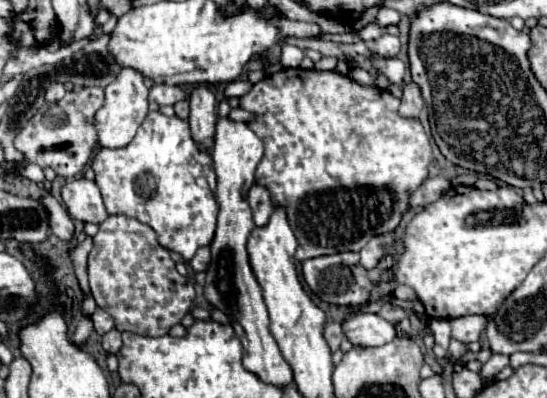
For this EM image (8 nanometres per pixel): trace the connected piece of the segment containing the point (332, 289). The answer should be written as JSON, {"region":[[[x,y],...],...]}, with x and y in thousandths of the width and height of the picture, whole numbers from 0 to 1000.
{"region":[[[618,633],[607,643],[581,643],[552,658],[552,693],[567,729],[585,744],[592,759],[603,764],[633,764],[633,769],[651,769],[651,764],[669,764],[680,709],[673,698],[673,683],[658,668],[658,648],[651,633]]]}

